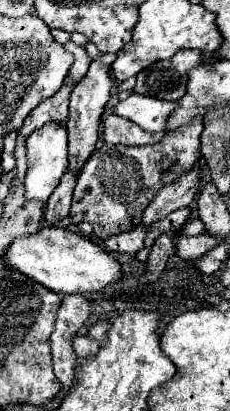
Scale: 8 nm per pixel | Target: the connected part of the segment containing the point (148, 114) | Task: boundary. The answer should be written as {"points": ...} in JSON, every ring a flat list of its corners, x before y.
{"points":[[132,94,126,100,118,102,114,114,126,120,132,120,146,132,164,132,170,114,176,110,176,102,166,102,158,98,148,98]]}

